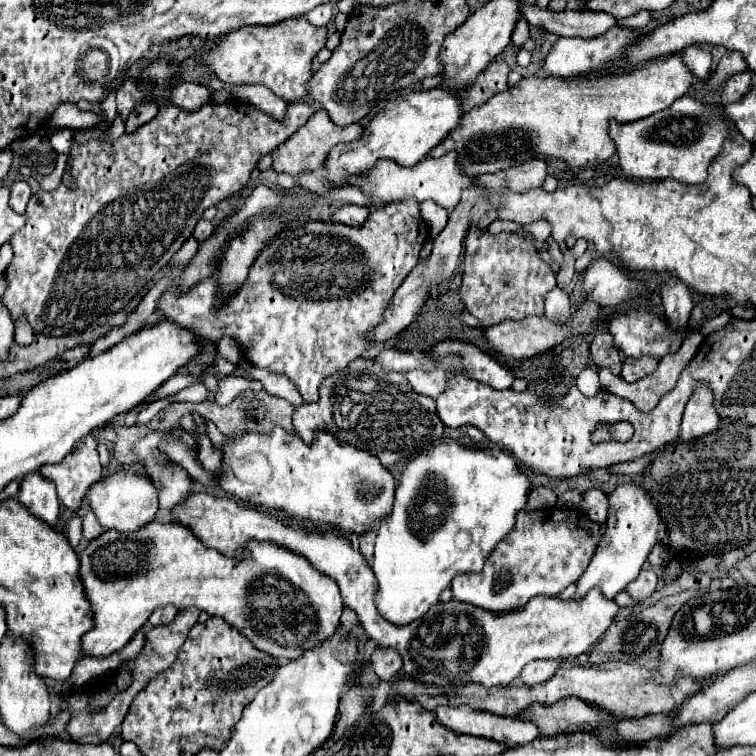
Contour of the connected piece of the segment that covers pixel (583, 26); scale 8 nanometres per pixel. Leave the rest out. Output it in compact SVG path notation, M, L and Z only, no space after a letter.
M521 2L521 14L531 26L545 26L547 32L555 32L559 36L573 36L573 38L597 38L607 30L617 26L617 18L605 12L591 12L591 10L565 10L565 12L551 12L541 10L537 4Z

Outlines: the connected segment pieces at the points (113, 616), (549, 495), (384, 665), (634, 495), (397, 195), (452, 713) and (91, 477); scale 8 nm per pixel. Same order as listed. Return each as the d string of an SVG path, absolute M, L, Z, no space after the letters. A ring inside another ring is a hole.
M153 520L153 522L141 526L141 528L135 530L135 532L129 532L129 534L121 534L121 532L117 532L117 530L107 530L107 532L103 532L99 538L95 538L95 540L89 542L89 546L81 552L79 560L81 560L81 582L83 582L83 586L85 586L85 596L87 596L89 604L91 604L91 612L93 612L93 628L83 636L81 646L83 646L83 652L85 652L87 656L95 656L95 658L105 658L105 656L111 656L113 652L121 650L121 648L135 636L135 632L149 620L149 616L153 614L155 608L161 608L161 606L171 604L171 606L175 606L177 610L187 610L187 608L193 608L193 606L195 606L195 608L199 608L199 610L205 610L209 616L221 616L229 626L233 626L235 630L239 630L257 650L261 650L261 652L265 652L265 654L269 654L269 656L273 656L273 658L277 658L277 660L293 660L293 658L301 656L309 646L315 646L317 642L329 638L329 636L337 630L339 618L341 618L341 610L343 610L343 598L341 598L341 594L339 594L337 584L335 584L329 576L317 572L303 556L299 556L299 554L295 554L295 552L291 552L291 550L287 550L287 548L283 548L283 546L277 546L277 544L273 544L273 542L257 542L257 540L255 540L255 550L253 550L253 552L247 552L245 548L241 548L241 550L237 550L235 556L223 556L221 552L217 552L217 550L213 550L213 548L207 548L207 546L191 532L191 528L187 528L187 526L179 524L179 522L161 524L161 522L155 522L155 520Z
M535 488L535 490L531 490L531 494L529 494L529 500L527 500L527 504L525 504L525 508L523 510L539 510L539 508L549 508L549 506L555 506L555 500L557 500L557 496L555 496L555 492L551 490L551 488Z
M375 648L371 654L371 664L381 680L391 680L401 670L401 656L393 648Z
M635 482L617 486L615 492L609 494L609 516L605 522L605 534L585 574L577 580L577 592L573 600L579 602L591 588L597 586L601 594L605 594L605 598L613 600L621 590L625 590L629 582L633 582L639 576L645 558L657 544L659 530L661 530L661 518L657 518L657 506L653 506L653 502L645 498L645 490L637 490Z
M449 152L443 158L425 158L415 166L401 166L395 160L379 160L367 174L351 176L347 180L347 186L357 186L365 198L369 198L375 204L391 204L397 200L415 198L417 202L423 202L431 198L435 204L439 204L445 210L455 210L461 202L461 194L469 188L473 188L477 182L477 176L469 176L461 172L457 152Z
M437 706L433 712L441 726L457 734L491 738L497 742L505 742L511 748L529 744L539 736L537 728L529 722L511 716L479 712L469 706Z
M91 434L81 438L77 446L73 446L73 450L65 456L65 460L43 466L39 472L47 480L55 482L59 500L67 508L77 510L77 506L83 502L85 490L101 478L97 440Z

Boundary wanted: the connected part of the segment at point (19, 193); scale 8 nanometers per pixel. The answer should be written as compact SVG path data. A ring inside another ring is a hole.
M23 180L23 182L15 182L11 186L11 208L17 214L23 214L27 208L27 202L31 198L31 186Z

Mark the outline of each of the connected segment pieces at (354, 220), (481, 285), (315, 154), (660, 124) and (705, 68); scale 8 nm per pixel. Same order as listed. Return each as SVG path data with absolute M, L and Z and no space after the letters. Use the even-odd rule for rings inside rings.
M343 206L335 212L335 216L331 218L333 222L343 222L347 226L361 226L369 216L369 208L367 206Z
M471 230L465 240L465 270L461 278L461 288L459 288L459 298L465 306L467 312L471 312L479 320L479 328L485 330L501 320L523 320L527 316L543 316L545 314L545 296L551 292L557 282L555 282L555 272L551 270L549 264L545 264L539 258L537 248L527 236L515 234L515 232L501 232L501 234L485 234L483 230Z
M317 110L305 126L301 126L301 130L297 130L287 142L283 142L275 152L273 152L273 168L277 172L287 172L291 176L297 176L303 170L315 170L321 168L329 156L329 152L333 150L333 146L337 144L345 144L345 142L355 142L359 140L363 134L363 126L361 124L349 124L349 126L337 126L329 120L329 116L325 114L325 110Z
M691 96L675 100L667 110L651 114L643 120L629 124L609 122L609 136L617 148L619 166L631 180L661 180L673 178L683 184L701 184L707 178L711 160L721 152L721 144L731 136L729 126L733 122L725 116L725 122L703 108L703 104Z
M689 46L689 48L683 50L681 54L683 54L685 62L689 64L691 72L695 72L697 78L709 80L709 56L711 56L709 52L699 50L699 48L695 48L695 46Z

